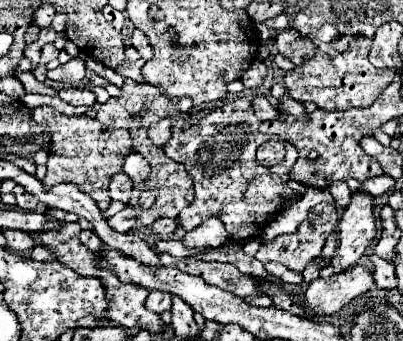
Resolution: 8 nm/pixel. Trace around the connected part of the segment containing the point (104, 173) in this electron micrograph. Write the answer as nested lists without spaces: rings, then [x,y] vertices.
[[[38,106],[33,109],[33,119],[45,126],[51,133],[49,143],[49,159],[47,159],[47,175],[43,179],[45,189],[55,187],[57,183],[75,183],[79,191],[93,197],[101,211],[105,211],[111,203],[105,193],[113,175],[123,171],[125,157],[133,151],[133,141],[127,129],[111,129],[87,115],[63,115],[50,106]]]

